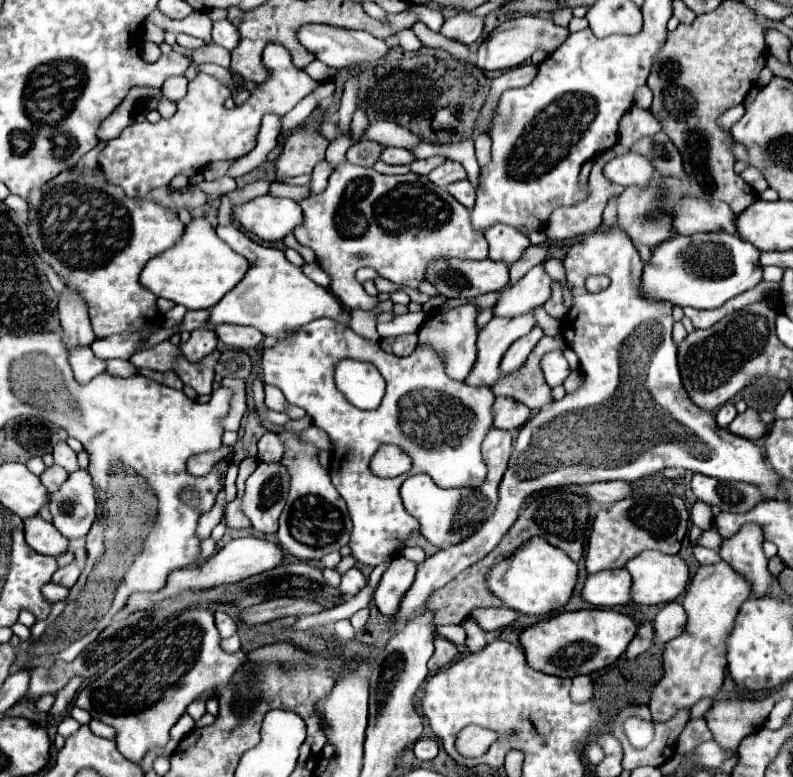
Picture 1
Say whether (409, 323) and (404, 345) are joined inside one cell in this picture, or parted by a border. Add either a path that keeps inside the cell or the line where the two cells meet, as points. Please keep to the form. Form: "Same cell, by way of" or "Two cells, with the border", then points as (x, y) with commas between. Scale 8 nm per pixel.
Two cells, with the border (381, 338), (417, 333)

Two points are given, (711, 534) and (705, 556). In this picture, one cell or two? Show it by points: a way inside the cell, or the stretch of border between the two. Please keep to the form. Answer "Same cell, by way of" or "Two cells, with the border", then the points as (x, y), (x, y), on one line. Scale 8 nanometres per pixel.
Two cells, with the border (697, 544), (701, 546), (706, 546), (708, 547), (708, 549), (719, 550)

